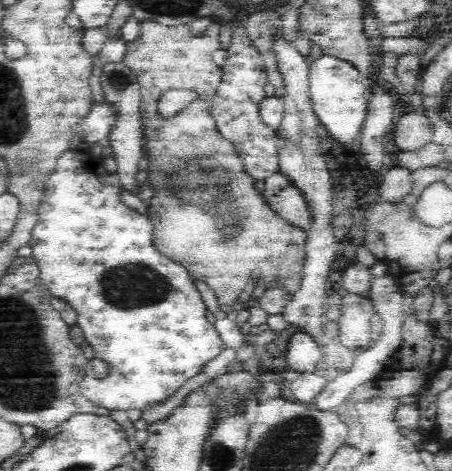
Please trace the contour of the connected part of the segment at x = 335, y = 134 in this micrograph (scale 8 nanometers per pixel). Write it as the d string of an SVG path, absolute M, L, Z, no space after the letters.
M323 55L317 61L313 61L309 67L309 95L319 123L323 123L323 127L331 133L331 137L337 143L349 145L359 139L369 113L371 95L369 89L363 85L359 71L351 63L333 55Z

